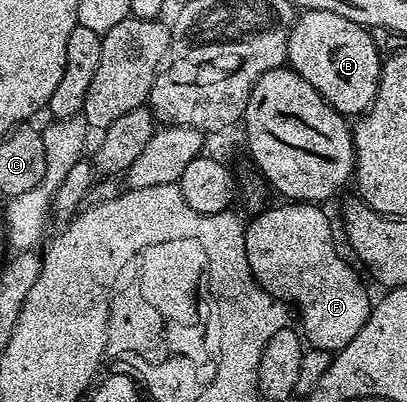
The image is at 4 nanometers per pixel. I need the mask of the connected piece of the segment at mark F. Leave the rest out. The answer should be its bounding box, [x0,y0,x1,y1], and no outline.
[244,202,373,354]

